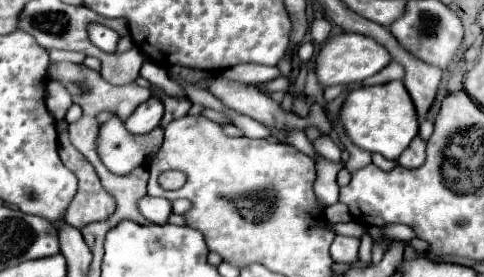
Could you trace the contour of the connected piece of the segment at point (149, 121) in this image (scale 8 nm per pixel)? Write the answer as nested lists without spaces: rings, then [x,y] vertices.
[[[151,96],[147,102],[143,102],[127,120],[125,120],[125,128],[131,134],[145,134],[151,132],[153,128],[157,128],[161,124],[163,118],[163,102],[155,96]]]

